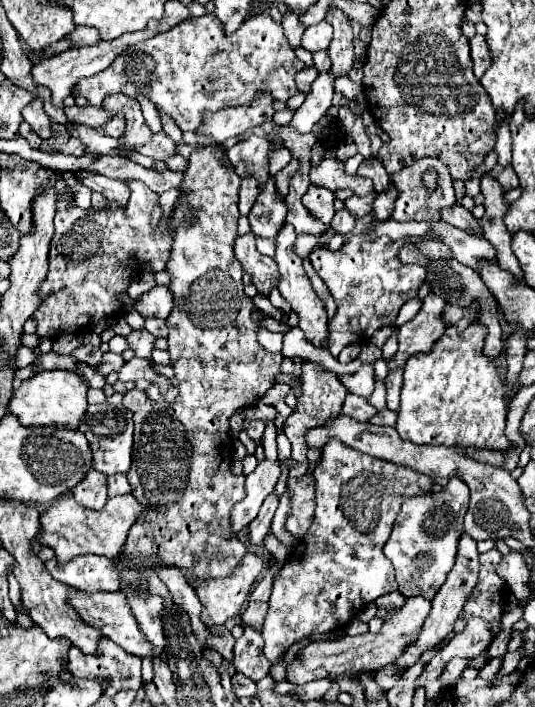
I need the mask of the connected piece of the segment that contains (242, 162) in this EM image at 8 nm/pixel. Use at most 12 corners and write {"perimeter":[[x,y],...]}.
{"perimeter":[[251,135],[231,147],[227,157],[241,177],[261,183],[269,177],[267,137]]}

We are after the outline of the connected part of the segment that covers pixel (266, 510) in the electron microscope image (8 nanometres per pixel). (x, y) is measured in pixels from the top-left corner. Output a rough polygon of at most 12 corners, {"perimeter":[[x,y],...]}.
{"perimeter":[[275,493],[263,501],[251,521],[249,539],[259,547],[271,531],[279,499]]}

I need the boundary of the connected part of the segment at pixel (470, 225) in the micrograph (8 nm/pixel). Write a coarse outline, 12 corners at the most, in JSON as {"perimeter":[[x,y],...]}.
{"perimeter":[[461,205],[443,209],[443,221],[481,235],[479,219]]}

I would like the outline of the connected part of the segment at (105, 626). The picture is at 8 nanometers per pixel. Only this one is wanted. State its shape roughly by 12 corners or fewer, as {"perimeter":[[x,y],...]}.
{"perimeter":[[83,593],[71,605],[127,653],[153,659],[123,593]]}

